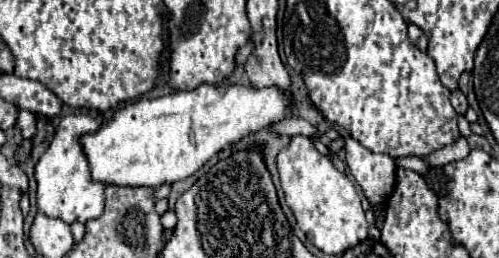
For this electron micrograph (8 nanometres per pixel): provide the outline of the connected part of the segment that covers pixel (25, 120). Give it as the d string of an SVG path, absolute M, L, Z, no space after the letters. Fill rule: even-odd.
M20 111L18 123L16 123L24 135L24 139L34 139L36 135L36 117L30 111Z

